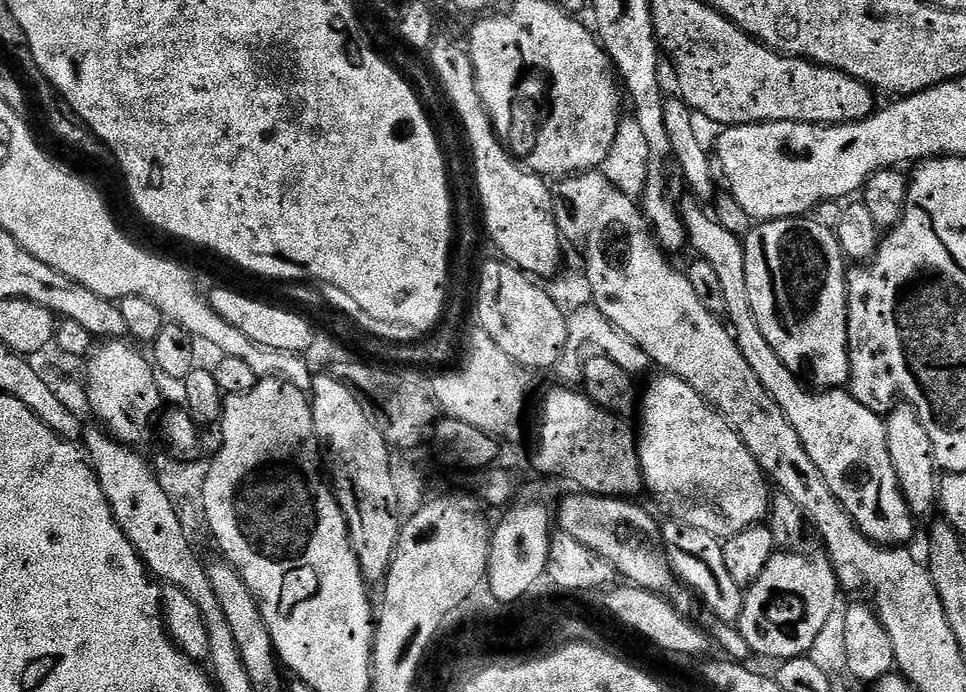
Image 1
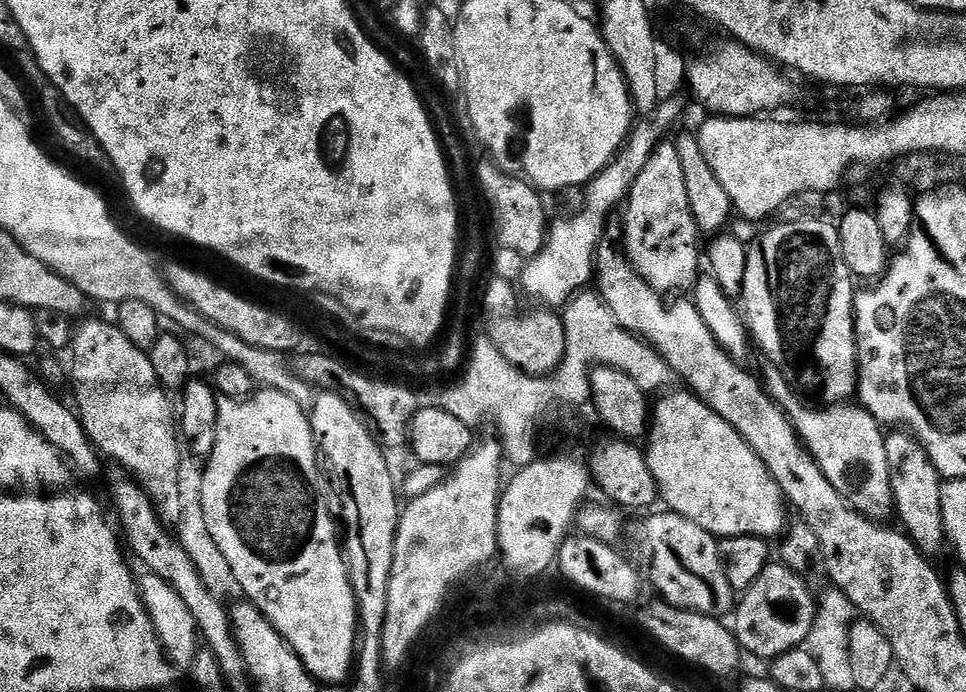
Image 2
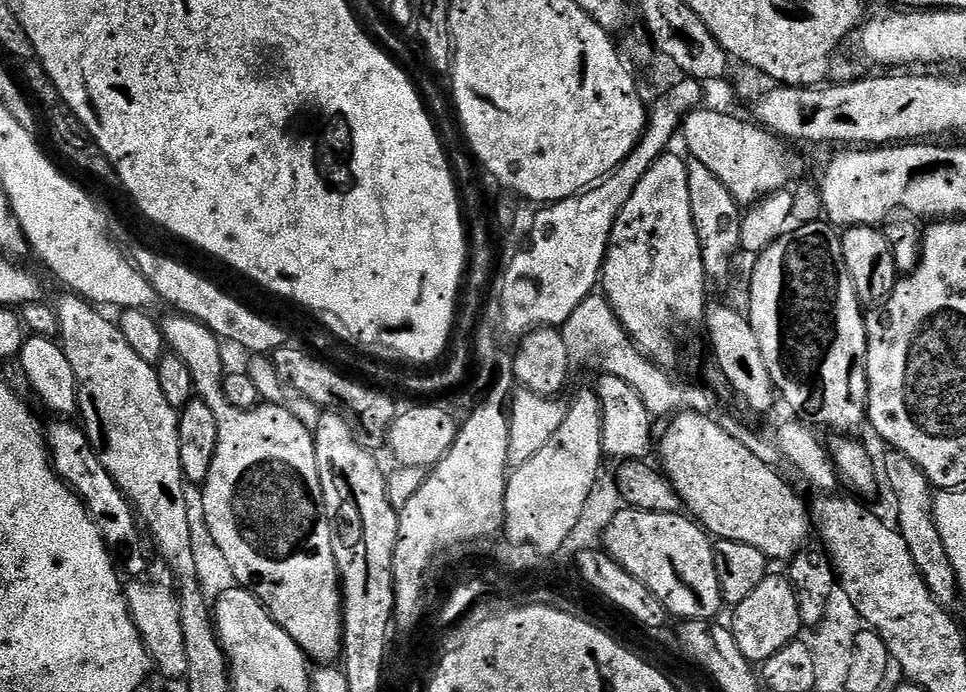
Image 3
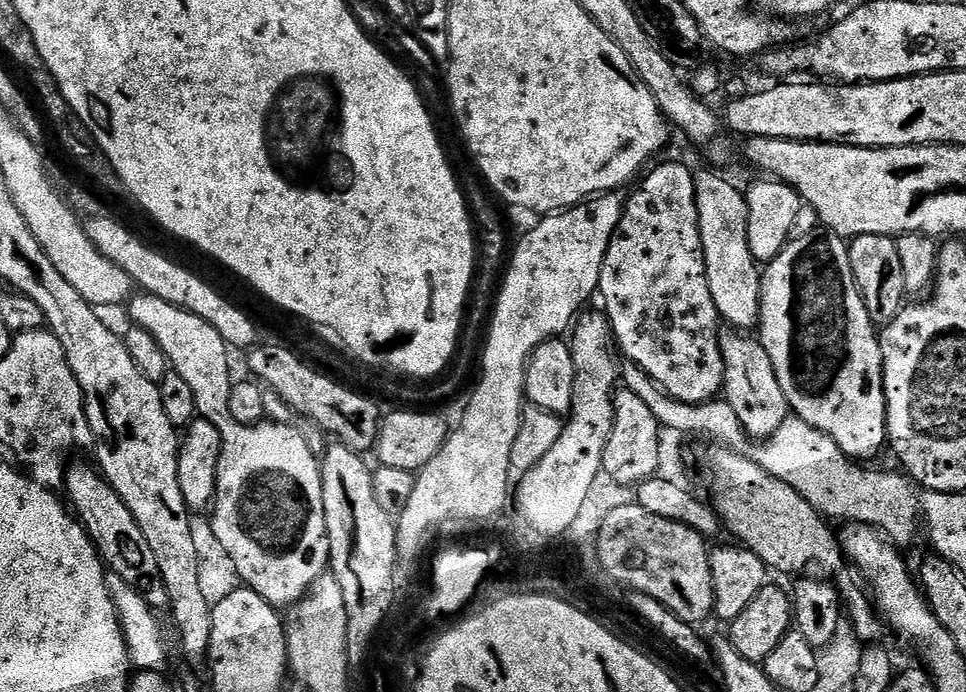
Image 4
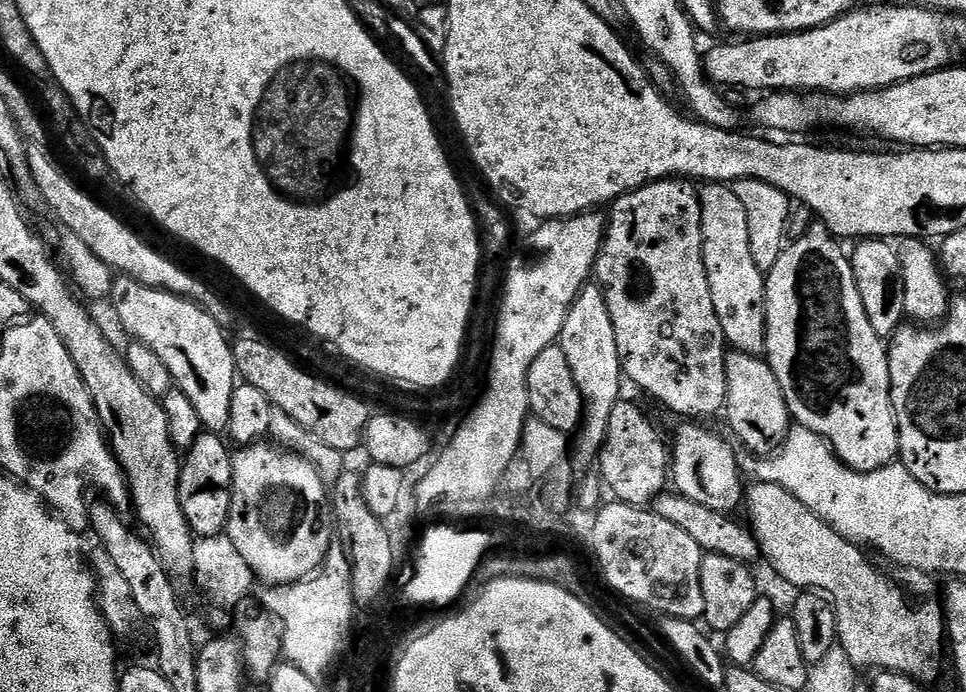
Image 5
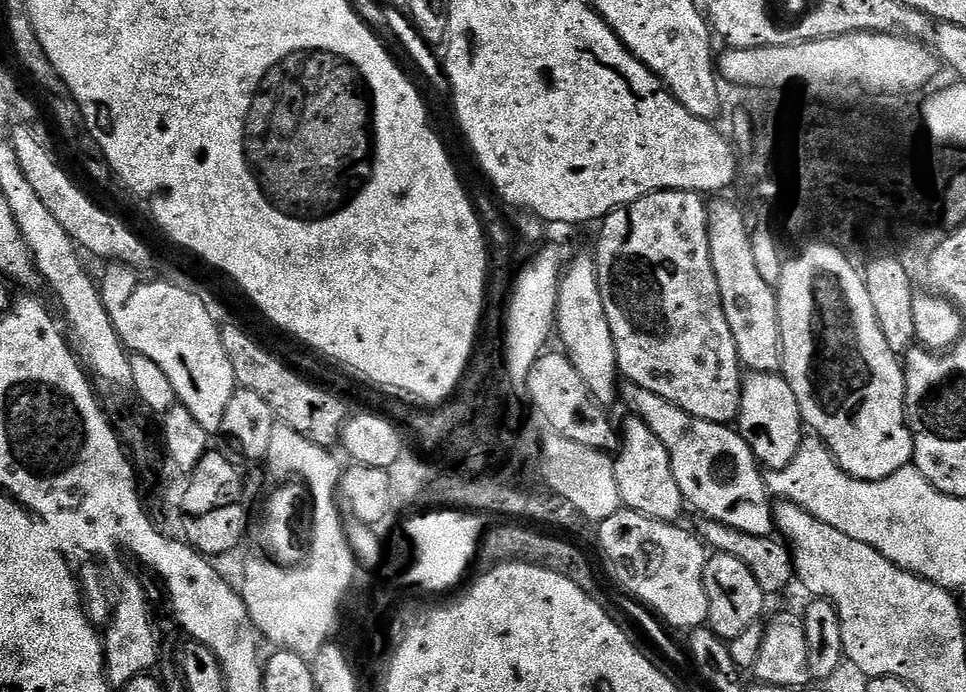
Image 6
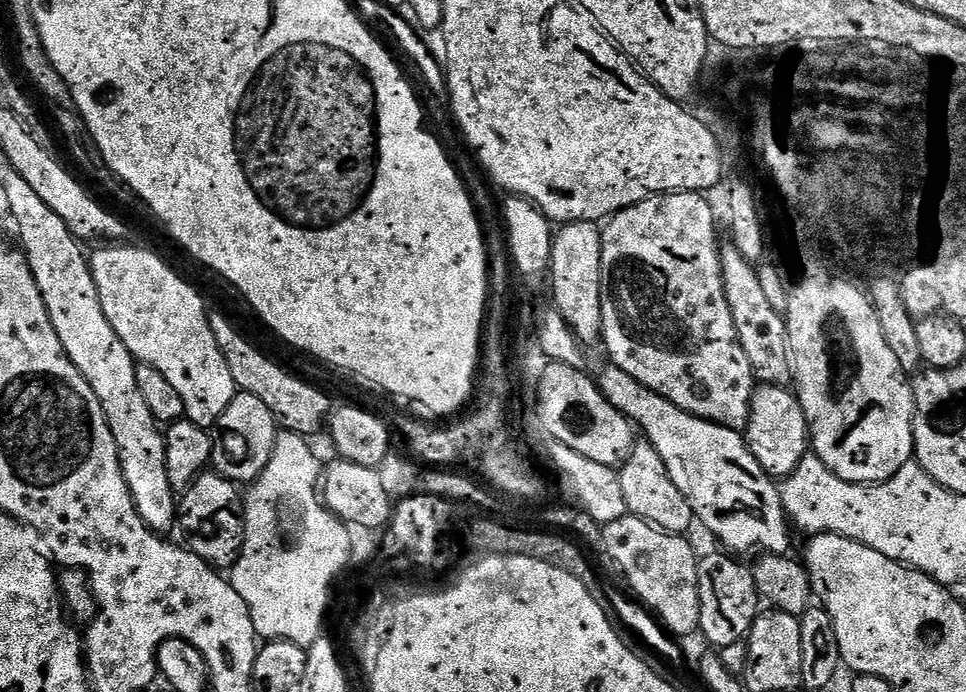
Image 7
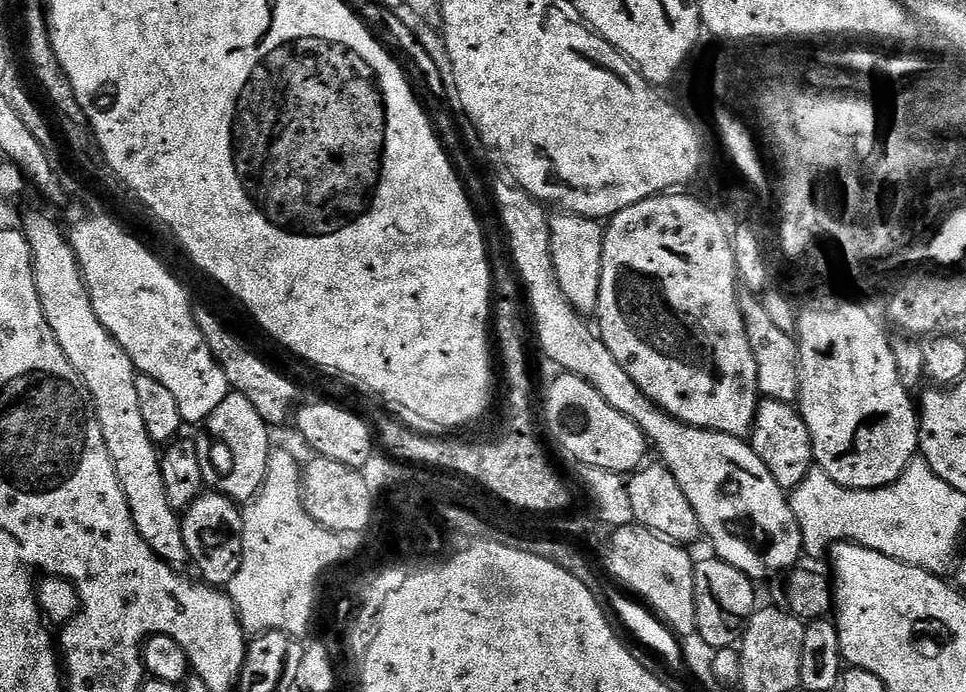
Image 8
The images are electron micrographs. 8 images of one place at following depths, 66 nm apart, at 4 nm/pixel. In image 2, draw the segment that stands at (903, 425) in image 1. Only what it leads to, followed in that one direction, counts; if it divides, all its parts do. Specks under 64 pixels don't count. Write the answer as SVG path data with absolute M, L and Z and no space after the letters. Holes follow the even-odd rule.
M892 430L884 437L886 446L886 462L890 462L890 490L892 491L892 506L895 519L900 519L899 527L914 541L917 548L929 558L936 558L943 548L946 548L946 533L942 518L942 477L940 472L930 462L924 447L917 442L915 436L907 430Z

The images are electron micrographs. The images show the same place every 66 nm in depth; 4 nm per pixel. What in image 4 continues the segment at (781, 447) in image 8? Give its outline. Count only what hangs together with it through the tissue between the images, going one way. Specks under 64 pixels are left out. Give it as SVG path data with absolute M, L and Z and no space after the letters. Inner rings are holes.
M725 327L720 334L720 353L724 359L724 387L722 396L738 416L744 430L753 441L763 442L776 433L778 426L790 414L786 394L778 386L778 374L774 374L774 362L760 345L759 339L743 331Z

